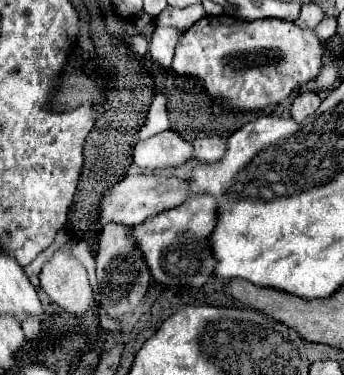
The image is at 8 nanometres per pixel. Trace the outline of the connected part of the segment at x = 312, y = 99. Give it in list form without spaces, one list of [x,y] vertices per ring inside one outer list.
[[[302,92],[292,104],[292,118],[296,122],[302,122],[306,116],[314,114],[320,108],[320,96],[316,92]]]

